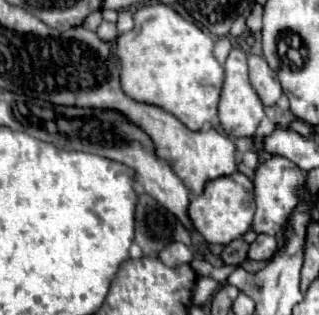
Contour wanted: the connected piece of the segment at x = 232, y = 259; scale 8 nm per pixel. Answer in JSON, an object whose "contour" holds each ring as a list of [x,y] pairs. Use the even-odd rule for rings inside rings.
{"contour":[[[239,238],[237,242],[231,242],[231,246],[225,246],[225,252],[223,252],[225,264],[241,264],[247,258],[247,250],[249,250],[249,244],[243,238]]]}

